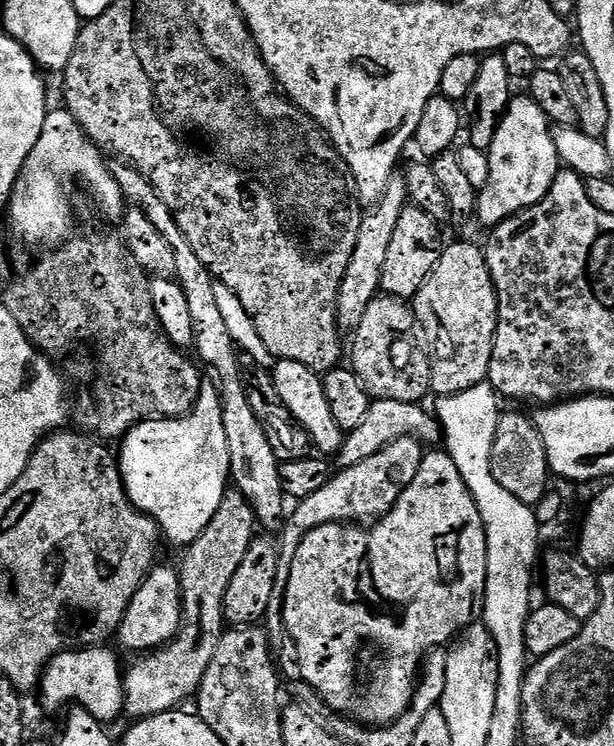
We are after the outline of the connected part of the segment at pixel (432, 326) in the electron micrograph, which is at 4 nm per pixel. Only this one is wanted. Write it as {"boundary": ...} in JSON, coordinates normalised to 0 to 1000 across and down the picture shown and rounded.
{"boundary":[[[736,327],[718,336],[704,366],[687,378],[681,394],[669,403],[668,412],[678,420],[678,433],[697,449],[704,460],[700,481],[704,485],[704,525],[712,532],[744,529],[765,523],[780,513],[793,511],[798,496],[798,480],[805,469],[805,453],[811,437],[811,399],[798,362],[792,357],[788,334],[775,327]]]}

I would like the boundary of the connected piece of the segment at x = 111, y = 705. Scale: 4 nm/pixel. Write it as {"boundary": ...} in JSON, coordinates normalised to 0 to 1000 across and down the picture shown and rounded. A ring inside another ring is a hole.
{"boundary":[[[140,866],[130,870],[106,870],[91,878],[67,906],[62,918],[73,956],[85,957],[107,944],[137,949],[163,969],[176,973],[202,954],[202,917],[199,890],[176,866]]]}

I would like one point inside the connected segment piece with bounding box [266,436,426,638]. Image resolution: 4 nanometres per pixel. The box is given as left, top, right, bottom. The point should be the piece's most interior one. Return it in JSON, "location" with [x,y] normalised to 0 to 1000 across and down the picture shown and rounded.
{"location":[593,661]}

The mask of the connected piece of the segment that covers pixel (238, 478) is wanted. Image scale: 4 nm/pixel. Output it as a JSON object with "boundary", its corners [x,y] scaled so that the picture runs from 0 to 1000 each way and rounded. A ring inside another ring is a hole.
{"boundary":[[[189,217],[181,221],[179,229],[184,239],[192,244],[195,257],[210,275],[225,277],[238,292],[244,292],[251,308],[270,319],[283,339],[283,362],[287,379],[303,389],[303,405],[309,410],[309,428],[316,436],[316,472],[324,487],[342,503],[344,513],[350,515],[358,524],[358,538],[363,544],[365,572],[371,591],[371,606],[375,609],[375,637],[383,655],[394,661],[404,670],[404,676],[415,686],[419,701],[432,712],[451,712],[463,700],[466,681],[463,674],[466,666],[458,654],[456,618],[446,609],[436,587],[436,576],[428,563],[407,546],[407,525],[397,521],[397,509],[391,505],[391,483],[388,465],[375,450],[375,444],[360,425],[360,416],[353,412],[353,402],[349,401],[349,383],[352,377],[329,357],[322,340],[316,340],[309,324],[303,324],[303,314],[290,303],[277,276],[264,271],[264,265],[251,255],[251,249],[239,241],[223,225],[217,225],[207,217]]]}

